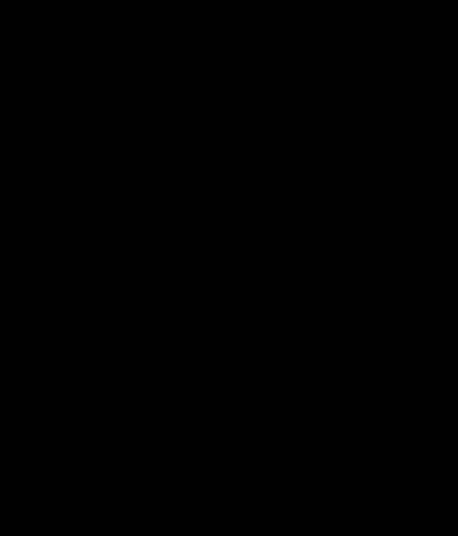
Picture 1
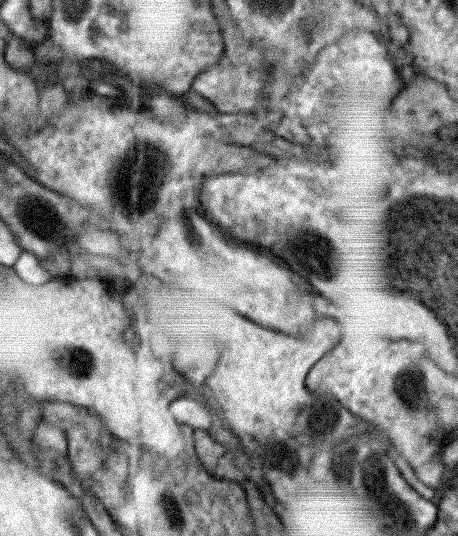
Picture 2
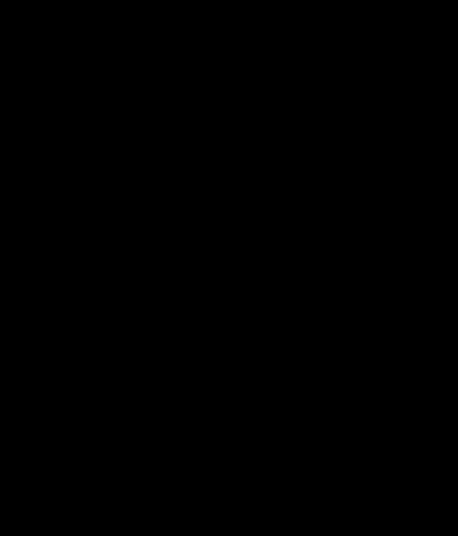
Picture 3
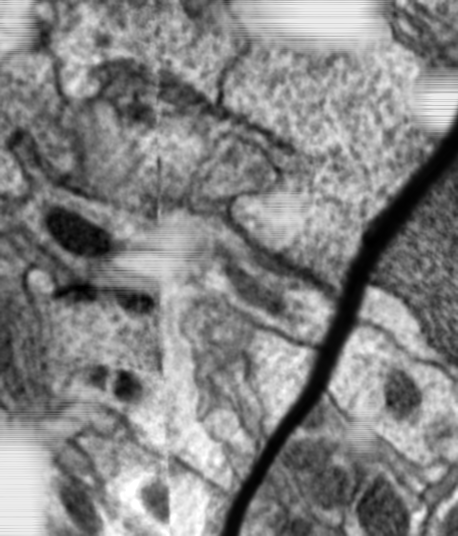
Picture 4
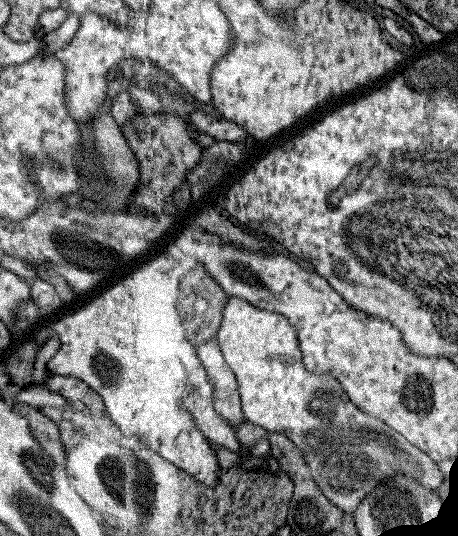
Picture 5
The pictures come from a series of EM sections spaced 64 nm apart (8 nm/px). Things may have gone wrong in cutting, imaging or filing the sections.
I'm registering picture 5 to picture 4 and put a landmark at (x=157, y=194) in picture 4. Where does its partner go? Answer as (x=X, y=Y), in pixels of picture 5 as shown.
(x=157, y=208)

